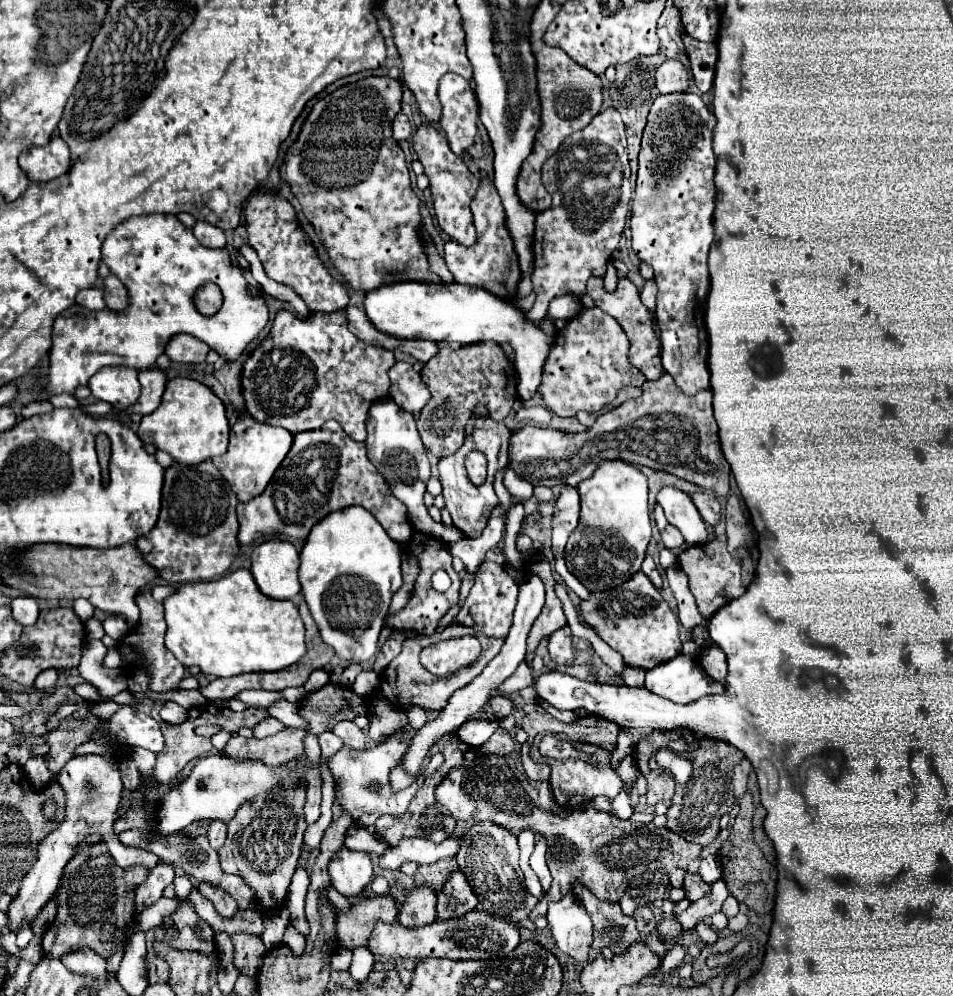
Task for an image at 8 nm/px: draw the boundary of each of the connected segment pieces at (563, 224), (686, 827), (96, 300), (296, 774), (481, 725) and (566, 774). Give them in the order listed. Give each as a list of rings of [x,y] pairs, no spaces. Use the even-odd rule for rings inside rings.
[[[609,107],[601,111],[585,129],[569,135],[559,151],[549,157],[543,165],[543,185],[553,195],[553,203],[543,213],[537,213],[535,221],[535,271],[531,275],[533,289],[535,289],[535,305],[531,311],[527,311],[527,319],[533,323],[541,321],[547,313],[547,303],[557,295],[573,295],[583,297],[585,295],[585,283],[589,277],[601,277],[607,271],[607,261],[611,259],[611,253],[617,249],[621,231],[625,227],[625,217],[629,211],[629,187],[631,167],[627,159],[627,141],[625,141],[625,125],[615,107]]]
[[[701,739],[699,747],[689,753],[689,761],[693,763],[691,779],[685,785],[677,783],[675,787],[675,795],[667,811],[667,829],[683,835],[691,843],[709,845],[719,835],[719,819],[735,805],[731,777],[741,759],[743,753],[737,747],[717,739]]]
[[[83,289],[79,291],[77,295],[77,303],[81,307],[87,307],[87,309],[103,309],[105,307],[105,301],[103,301],[103,291],[101,289]]]
[[[209,755],[205,759],[199,759],[191,775],[161,799],[161,809],[155,815],[157,823],[155,831],[161,837],[169,837],[173,833],[183,831],[187,825],[199,819],[219,819],[223,823],[229,823],[235,811],[245,801],[269,791],[275,785],[283,785],[285,789],[297,785],[301,777],[303,777],[303,763],[299,761],[287,763],[277,769],[267,769],[267,765],[259,761],[237,761],[223,755]]]
[[[473,719],[473,721],[463,723],[463,727],[459,727],[457,737],[471,747],[479,747],[495,733],[497,727],[499,727],[499,721],[475,721]]]
[[[591,747],[591,753],[599,759],[599,767],[591,767],[589,763],[581,763],[579,759],[565,759],[565,761],[555,761],[555,759],[543,759],[551,767],[551,789],[555,795],[555,801],[559,807],[571,807],[575,809],[581,803],[587,803],[595,799],[597,795],[605,795],[609,799],[615,799],[619,791],[623,789],[621,777],[613,771],[611,767],[611,753],[601,749],[601,747]]]

